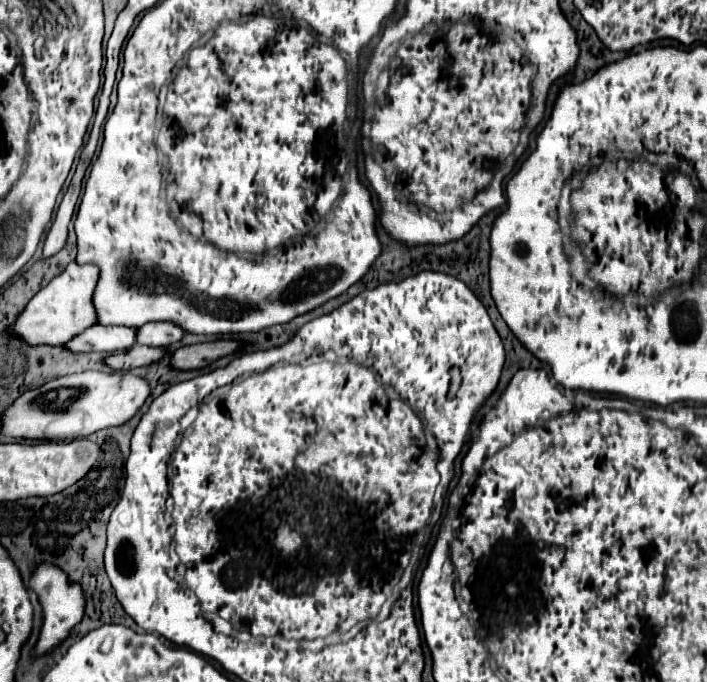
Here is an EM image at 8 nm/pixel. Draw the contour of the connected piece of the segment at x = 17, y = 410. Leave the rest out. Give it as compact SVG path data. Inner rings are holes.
M81 372L43 384L37 390L21 394L3 414L3 436L75 440L87 438L97 430L123 426L145 404L151 386L145 378L129 372Z

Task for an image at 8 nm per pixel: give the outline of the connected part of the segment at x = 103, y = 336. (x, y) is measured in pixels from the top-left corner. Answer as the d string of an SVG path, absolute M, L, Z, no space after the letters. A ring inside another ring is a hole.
M91 326L65 346L71 352L121 352L137 344L137 328L127 326Z

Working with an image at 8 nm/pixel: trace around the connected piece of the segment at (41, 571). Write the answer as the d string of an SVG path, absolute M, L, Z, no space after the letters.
M37 566L37 574L33 574L31 578L31 586L39 596L41 608L43 608L43 628L41 628L41 636L35 648L35 654L45 654L49 648L57 646L61 640L65 640L69 636L69 630L81 622L83 618L83 608L85 608L85 598L83 598L83 590L77 584L71 584L69 578L59 574L61 570L57 570L57 566Z

